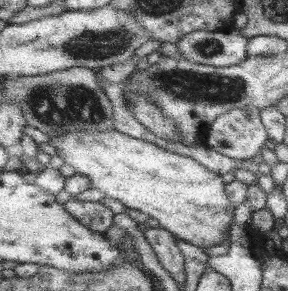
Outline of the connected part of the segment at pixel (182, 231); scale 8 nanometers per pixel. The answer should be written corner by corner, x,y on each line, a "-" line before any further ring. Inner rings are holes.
118,129
100,133
77,131
50,136
60,157
80,174
92,179
99,190
156,218
164,228
198,247
220,245
231,232
235,201
230,197
224,177
200,160
160,147

